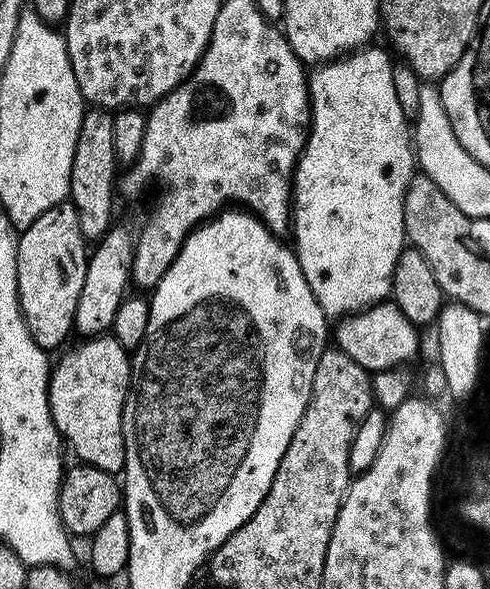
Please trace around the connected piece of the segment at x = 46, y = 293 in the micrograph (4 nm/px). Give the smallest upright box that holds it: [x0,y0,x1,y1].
[16,201,88,352]

